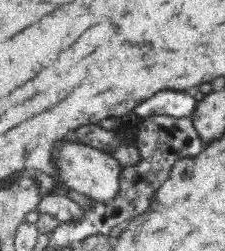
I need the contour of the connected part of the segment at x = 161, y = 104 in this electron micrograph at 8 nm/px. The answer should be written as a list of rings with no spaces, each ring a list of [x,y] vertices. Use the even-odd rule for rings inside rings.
[[[159,91],[136,105],[131,111],[139,119],[150,116],[192,117],[197,101],[183,91]]]

